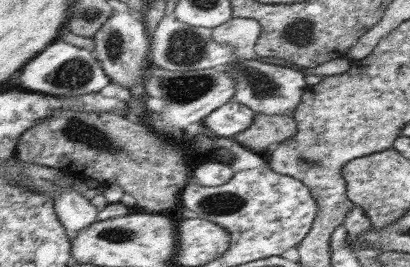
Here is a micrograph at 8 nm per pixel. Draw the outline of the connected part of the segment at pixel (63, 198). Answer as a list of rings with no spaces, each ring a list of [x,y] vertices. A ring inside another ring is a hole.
[[[53,184],[57,191],[54,198],[54,209],[57,210],[57,218],[61,226],[65,227],[65,233],[71,237],[83,227],[94,223],[98,209],[92,206],[81,193],[73,187]]]

